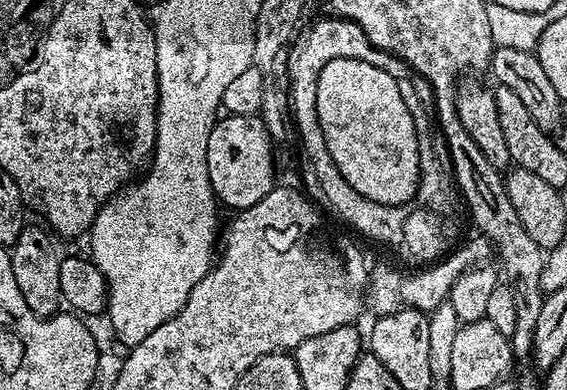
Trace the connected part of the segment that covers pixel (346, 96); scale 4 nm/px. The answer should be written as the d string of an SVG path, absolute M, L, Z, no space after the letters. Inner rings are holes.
M329 61L317 82L316 109L325 145L329 145L329 153L336 162L341 177L345 177L345 181L349 181L349 185L353 185L353 189L357 189L361 197L369 197L369 201L377 201L381 205L396 207L409 202L415 196L421 178L419 142L413 129L413 117L409 117L405 97L401 97L398 80L365 61Z

